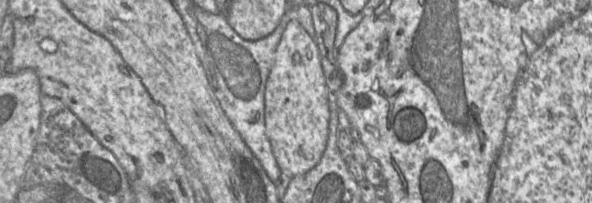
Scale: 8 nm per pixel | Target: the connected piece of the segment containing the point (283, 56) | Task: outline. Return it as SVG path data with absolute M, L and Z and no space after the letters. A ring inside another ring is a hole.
M293 18L281 36L265 88L266 134L281 173L285 172L290 176L303 175L319 163L327 146L329 119L328 88L318 46L300 22Z

